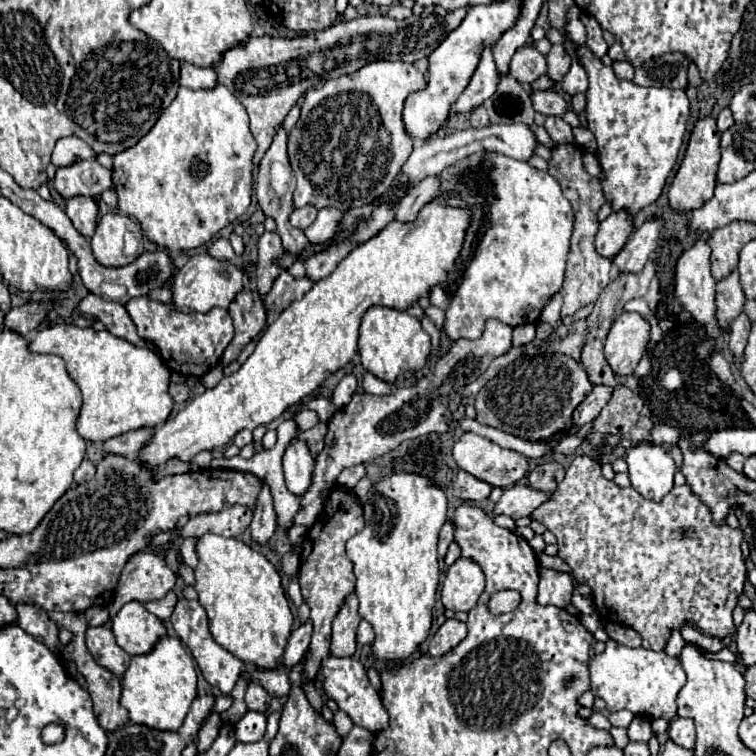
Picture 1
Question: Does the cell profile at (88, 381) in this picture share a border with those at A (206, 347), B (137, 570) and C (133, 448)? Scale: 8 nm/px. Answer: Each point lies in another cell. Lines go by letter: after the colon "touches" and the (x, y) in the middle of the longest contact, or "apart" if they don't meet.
A: touches (162, 360)
B: apart
C: touches (130, 430)

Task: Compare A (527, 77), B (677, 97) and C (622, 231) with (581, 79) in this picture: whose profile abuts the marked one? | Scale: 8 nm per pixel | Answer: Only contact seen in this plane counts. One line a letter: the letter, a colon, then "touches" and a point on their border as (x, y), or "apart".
A: apart
B: touches (585, 72)
C: apart

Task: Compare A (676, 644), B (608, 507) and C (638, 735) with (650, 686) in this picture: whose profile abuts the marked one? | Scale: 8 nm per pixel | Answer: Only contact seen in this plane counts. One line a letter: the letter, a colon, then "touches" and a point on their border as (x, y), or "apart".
A: touches (670, 656)
B: touches (651, 649)
C: touches (643, 717)

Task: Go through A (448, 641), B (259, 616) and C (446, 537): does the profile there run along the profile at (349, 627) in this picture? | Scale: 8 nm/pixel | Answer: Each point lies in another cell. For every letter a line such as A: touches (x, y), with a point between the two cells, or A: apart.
A: apart
B: apart
C: apart

